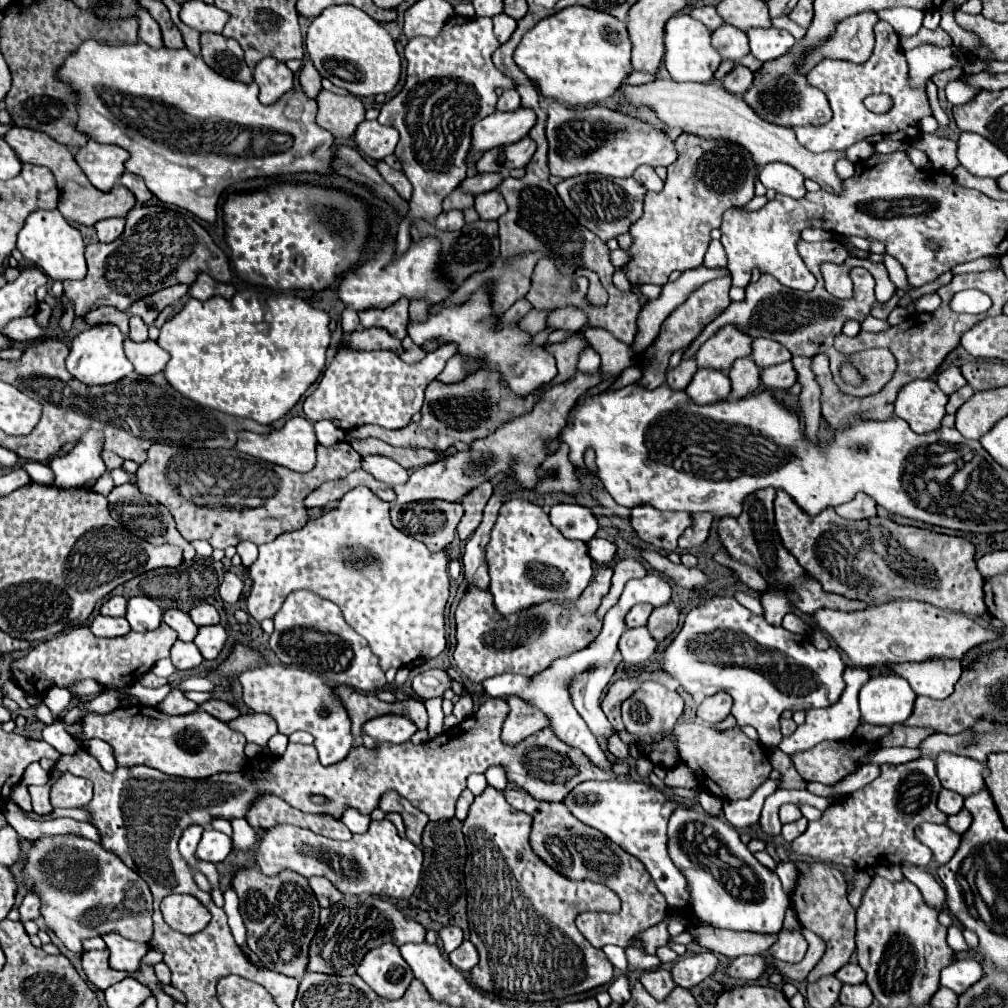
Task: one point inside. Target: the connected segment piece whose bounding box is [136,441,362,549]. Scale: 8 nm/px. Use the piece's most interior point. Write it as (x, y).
(222, 495)

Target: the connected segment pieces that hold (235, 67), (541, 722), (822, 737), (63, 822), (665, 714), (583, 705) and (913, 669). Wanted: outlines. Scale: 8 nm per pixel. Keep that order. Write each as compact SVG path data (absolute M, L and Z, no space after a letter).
M202 33L202 59L220 75L242 83L252 83L252 71L244 61L242 47L224 35Z
M510 695L508 705L510 715L502 727L504 743L520 743L524 737L548 727L548 717L538 707L532 707L532 703L524 703L524 699Z
M848 667L844 671L844 681L846 681L846 689L840 697L838 703L830 705L830 707L824 707L824 709L810 709L806 711L806 723L802 723L790 737L784 737L780 741L780 749L784 753L798 753L798 751L806 751L814 745L818 745L820 741L842 741L842 739L848 739L852 737L852 733L856 731L856 727L860 725L860 711L858 711L858 691L860 687L870 679L868 671L864 669L856 669L856 667Z
M8 801L4 805L4 817L6 821L18 831L18 835L22 839L26 839L28 843L34 843L42 837L54 837L54 835L76 835L76 837L86 837L92 841L98 841L100 835L96 831L94 825L86 823L86 821L74 821L74 819L46 819L46 821L38 821L28 817L16 803Z
M644 681L624 703L622 721L626 731L644 735L670 735L678 717L684 711L684 701L676 691L666 689L662 683Z
M616 651L616 655L612 657L610 663L582 671L568 685L568 693L570 693L570 699L576 707L576 711L588 723L590 731L596 737L608 739L614 733L612 725L608 723L608 719L604 717L604 713L600 709L600 695L602 695L604 687L610 683L620 661L622 661L622 655L620 655L620 651Z
M932 659L924 663L902 663L894 671L902 675L916 691L916 695L926 695L932 699L944 699L954 691L960 679L960 663L950 659Z

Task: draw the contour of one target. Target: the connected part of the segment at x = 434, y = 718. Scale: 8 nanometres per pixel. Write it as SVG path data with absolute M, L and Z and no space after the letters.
M434 697L424 702L429 717L428 733L430 737L438 737L442 733L442 721L444 721L442 701L443 697Z

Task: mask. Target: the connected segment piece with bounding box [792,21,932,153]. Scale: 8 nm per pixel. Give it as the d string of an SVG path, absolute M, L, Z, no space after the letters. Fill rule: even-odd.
M878 21L874 25L876 33L876 47L872 57L864 65L854 65L846 61L830 61L824 59L820 65L816 65L808 75L808 85L824 91L828 97L834 117L830 123L824 125L804 125L804 127L792 127L798 141L814 151L840 151L850 147L856 141L882 141L884 137L894 137L904 143L912 143L920 135L920 119L932 115L932 107L928 101L928 93L924 87L912 87L908 79L908 61L904 57L904 51L900 47L900 39L896 31L892 31L892 25L886 21ZM872 93L886 93L894 99L894 107L890 113L876 115L866 109L864 99Z

